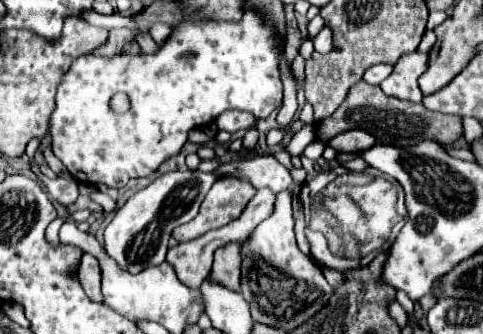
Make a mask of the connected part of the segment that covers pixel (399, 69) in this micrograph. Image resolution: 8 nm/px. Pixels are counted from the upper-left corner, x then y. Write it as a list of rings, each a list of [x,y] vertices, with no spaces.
[[[414,50],[404,56],[394,64],[392,74],[380,84],[384,94],[400,98],[400,100],[410,100],[410,102],[422,102],[422,92],[418,88],[418,78],[426,72],[428,66],[428,54]]]

